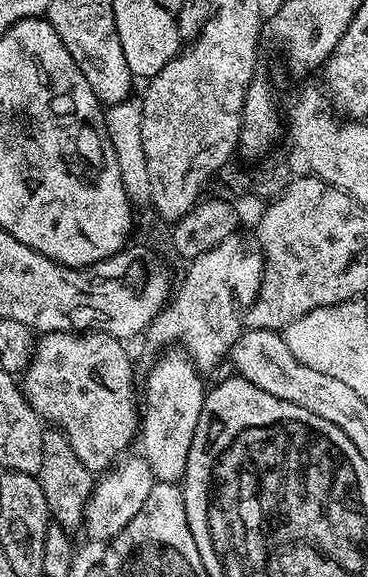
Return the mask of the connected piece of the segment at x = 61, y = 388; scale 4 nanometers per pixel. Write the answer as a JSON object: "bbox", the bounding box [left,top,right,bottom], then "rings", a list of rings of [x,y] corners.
{"bbox":[21,331,141,471],"rings":[[[90,331],[44,333],[36,340],[33,359],[29,363],[29,367],[24,369],[21,374],[21,388],[23,394],[27,402],[33,407],[35,414],[46,422],[48,426],[61,430],[69,439],[69,447],[73,447],[73,452],[76,453],[77,459],[81,459],[81,463],[85,463],[85,467],[89,467],[92,471],[110,470],[112,466],[124,456],[122,453],[126,451],[127,444],[129,444],[134,437],[136,440],[137,430],[141,425],[141,409],[140,406],[135,406],[135,369],[131,366],[131,357],[127,354],[127,349],[123,345],[126,344],[124,344],[120,338],[110,337],[108,333],[92,333]]]}

